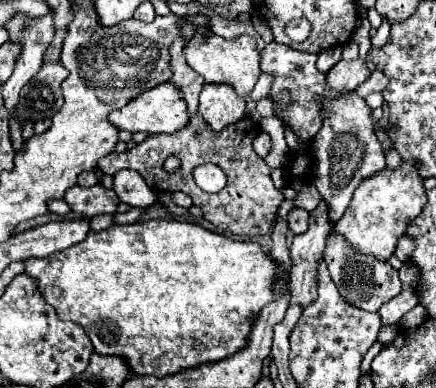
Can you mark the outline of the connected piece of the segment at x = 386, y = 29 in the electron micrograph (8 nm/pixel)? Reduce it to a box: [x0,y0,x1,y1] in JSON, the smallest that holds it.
[370,20,390,48]

